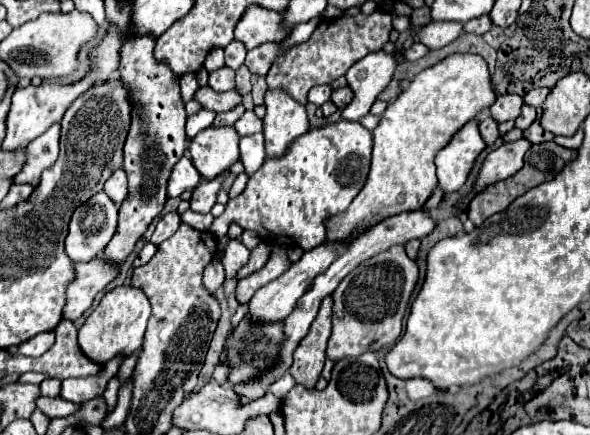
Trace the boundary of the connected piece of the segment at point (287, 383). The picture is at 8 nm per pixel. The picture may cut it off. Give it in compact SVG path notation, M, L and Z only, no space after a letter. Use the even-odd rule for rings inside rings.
M286 373L280 381L276 381L276 383L272 383L272 387L270 387L270 391L278 397L278 399L284 399L286 395L288 395L288 391L294 387L296 383L294 383L294 377L290 375L290 373Z

